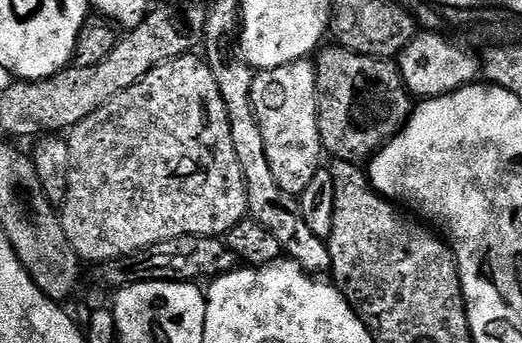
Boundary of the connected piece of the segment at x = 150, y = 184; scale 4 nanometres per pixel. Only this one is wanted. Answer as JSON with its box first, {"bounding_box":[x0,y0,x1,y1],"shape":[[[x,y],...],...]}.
{"bounding_box":[61,53,248,263],"shape":[[[186,53],[172,61],[166,61],[155,65],[149,75],[145,75],[133,87],[121,91],[105,107],[93,111],[89,119],[81,124],[74,125],[66,138],[69,151],[72,153],[71,174],[68,179],[68,195],[61,206],[61,216],[65,235],[77,251],[80,262],[102,263],[116,261],[122,257],[134,257],[136,253],[150,251],[153,246],[162,241],[177,239],[185,235],[197,235],[198,237],[222,238],[234,227],[237,222],[248,216],[247,212],[247,188],[245,187],[245,175],[241,171],[241,163],[237,159],[237,150],[233,147],[233,131],[229,127],[229,111],[225,107],[225,99],[217,87],[217,79],[213,71],[208,67],[206,60],[195,53]]]}

